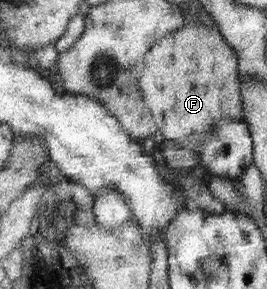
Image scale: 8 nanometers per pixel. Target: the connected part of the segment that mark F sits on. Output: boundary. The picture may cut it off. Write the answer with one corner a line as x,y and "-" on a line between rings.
194,16
192,23
186,23
181,30
162,38
149,49
147,56
143,58
143,72
139,83
145,104
153,114
164,139
175,142
178,148
193,150
197,154
204,146
208,132
219,119
244,119
240,77
237,51
225,40
217,26
208,26
207,22
196,20

